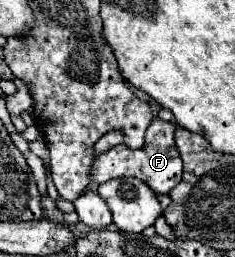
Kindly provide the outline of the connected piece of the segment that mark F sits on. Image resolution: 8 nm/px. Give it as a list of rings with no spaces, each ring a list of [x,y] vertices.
[[[154,118],[150,128],[146,130],[146,142],[142,148],[132,150],[120,144],[94,158],[94,164],[90,170],[90,184],[102,184],[110,178],[120,178],[120,176],[136,176],[142,182],[146,182],[156,194],[168,194],[182,178],[182,158],[174,144],[174,130],[176,126],[172,122]]]

